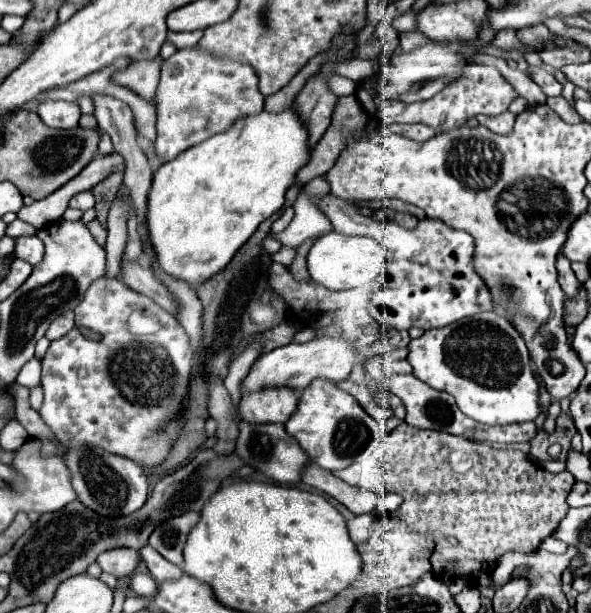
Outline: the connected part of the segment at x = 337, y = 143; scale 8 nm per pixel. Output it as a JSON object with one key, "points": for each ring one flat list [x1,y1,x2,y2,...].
{"points":[[356,95,338,97,332,113,332,123,313,148,310,161,298,171,296,181,300,185,306,185,314,177,320,177,332,169,336,159,340,157,340,151,346,147,348,137,364,131,366,123,368,115,364,113]]}

